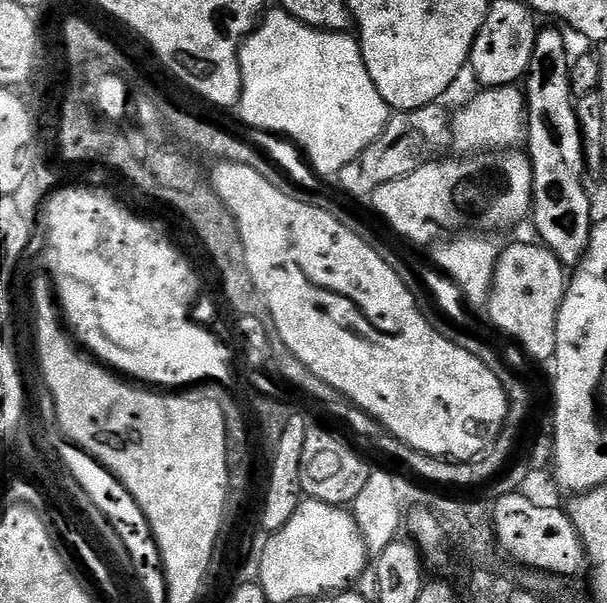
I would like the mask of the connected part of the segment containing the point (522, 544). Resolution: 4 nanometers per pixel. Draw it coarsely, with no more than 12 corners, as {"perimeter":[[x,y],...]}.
{"perimeter":[[518,490],[493,504],[495,539],[516,565],[568,578],[583,543],[562,507]]}

